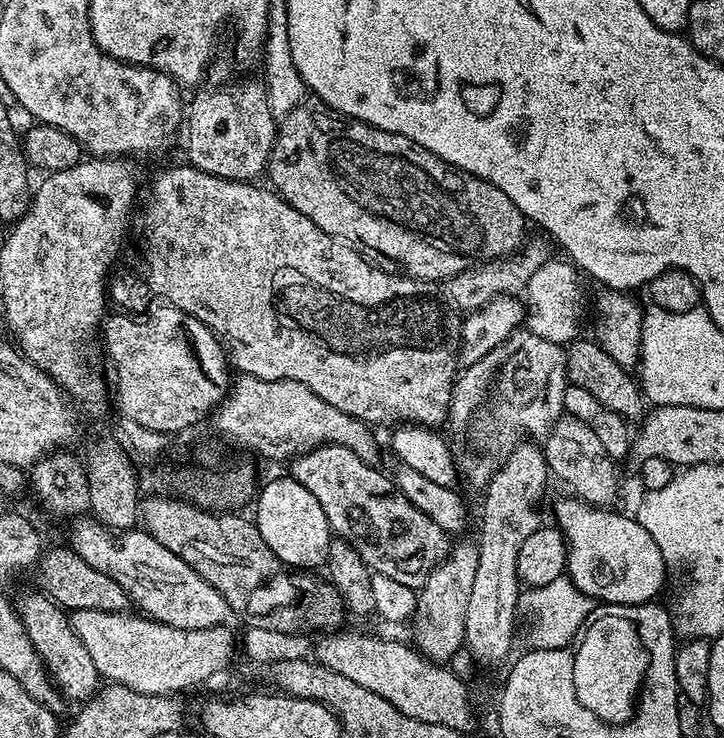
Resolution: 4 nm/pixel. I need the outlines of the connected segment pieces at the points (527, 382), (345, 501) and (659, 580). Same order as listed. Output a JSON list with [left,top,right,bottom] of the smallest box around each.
[[446,330,568,490],[290,444,449,590],[554,498,666,605]]

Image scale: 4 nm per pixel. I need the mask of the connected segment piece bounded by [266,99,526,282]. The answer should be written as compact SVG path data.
M313 99L311 103L308 102L293 109L279 125L276 141L268 159L266 176L267 179L272 179L271 187L278 195L287 204L294 206L294 210L306 214L306 218L310 218L310 222L314 222L314 226L318 226L323 232L335 236L338 240L343 240L345 244L355 246L361 253L375 258L381 265L391 269L393 273L409 276L411 280L443 282L449 280L454 274L465 272L468 268L475 268L477 264L487 264L489 260L503 260L504 257L520 251L526 240L524 215L518 210L518 206L514 206L514 202L510 202L510 198L506 198L506 194L502 194L502 190L498 190L498 186L477 176L471 176L468 172L455 168L453 164L444 163L434 154L430 154L430 150L426 150L426 146L418 146L418 142L410 142L410 138L406 138L402 134L394 134L390 130L378 130L366 122L343 116L330 105L323 104L321 100Z

